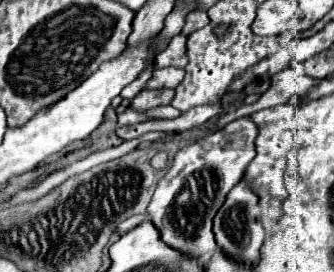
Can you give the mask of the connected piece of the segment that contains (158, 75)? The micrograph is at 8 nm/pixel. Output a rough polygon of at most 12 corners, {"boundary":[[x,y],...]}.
{"boundary":[[154,68],[144,88],[176,88],[184,78],[180,68]]}

